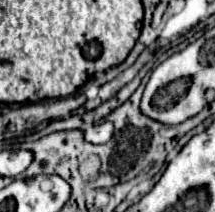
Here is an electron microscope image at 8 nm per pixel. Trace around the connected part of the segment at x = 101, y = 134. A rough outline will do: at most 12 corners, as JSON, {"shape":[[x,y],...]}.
{"shape":[[103,121],[85,129],[89,143],[107,143],[113,135],[113,123]]}

